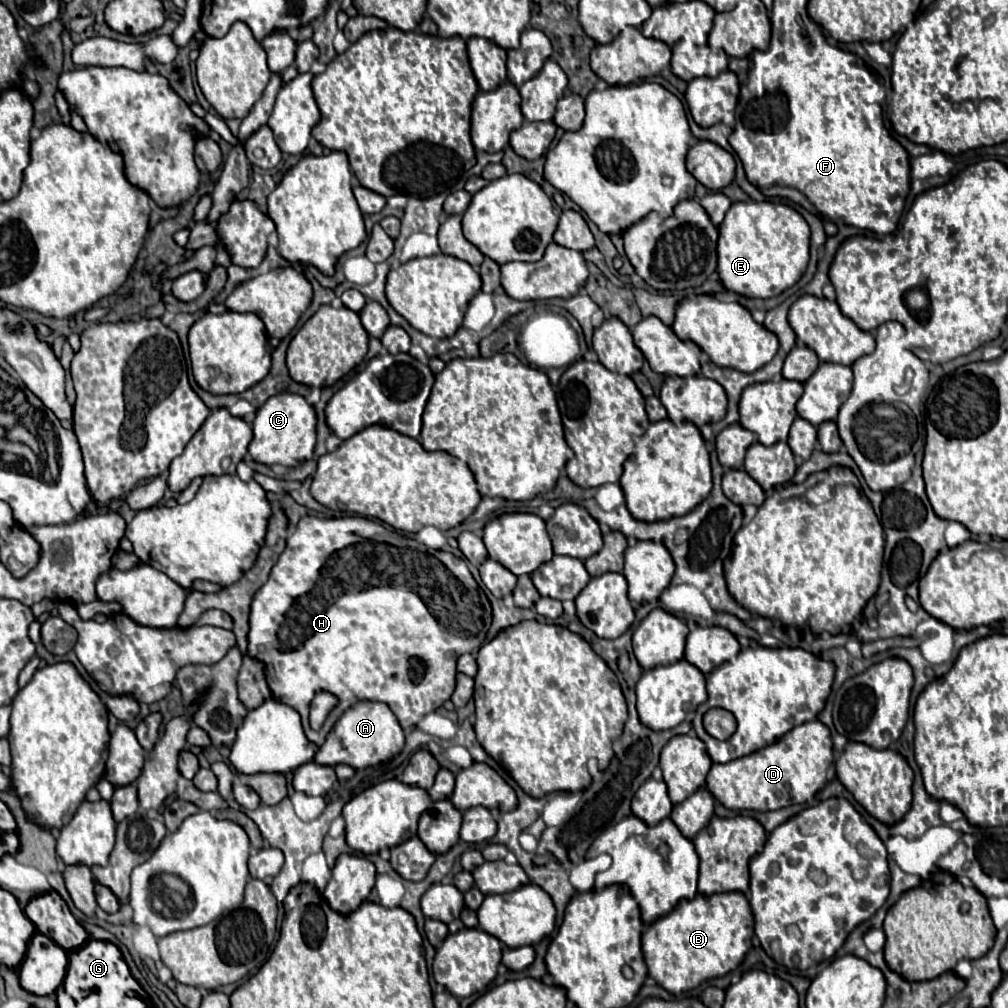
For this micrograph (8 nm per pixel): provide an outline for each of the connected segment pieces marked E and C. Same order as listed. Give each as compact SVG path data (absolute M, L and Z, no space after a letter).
M734 202L720 226L718 272L722 284L750 298L770 298L794 286L810 254L810 226L792 206L784 202Z
M282 392L268 398L256 414L252 424L254 438L248 446L250 456L262 464L282 464L282 466L300 466L310 460L316 444L316 412L300 394Z

